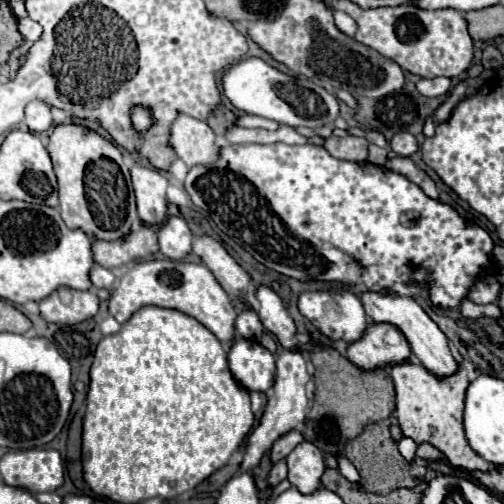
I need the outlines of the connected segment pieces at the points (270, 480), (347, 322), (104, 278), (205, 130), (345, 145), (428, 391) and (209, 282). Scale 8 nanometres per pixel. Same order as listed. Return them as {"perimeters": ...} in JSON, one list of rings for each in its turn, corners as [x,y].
{"perimeters":[[[[282,458],[282,460],[278,460],[274,466],[272,466],[272,470],[270,470],[270,474],[268,474],[268,478],[266,478],[266,484],[270,484],[270,486],[276,486],[280,480],[284,480],[286,478],[286,460]]],[[[328,288],[328,290],[318,290],[318,292],[302,292],[298,298],[298,308],[302,316],[306,316],[322,334],[326,334],[332,340],[354,342],[366,330],[366,314],[364,314],[362,302],[350,290]]],[[[94,264],[92,270],[90,270],[90,282],[92,282],[94,288],[106,288],[106,290],[110,290],[114,286],[114,282],[116,282],[116,276],[110,270],[102,268],[100,264]]],[[[178,114],[170,130],[170,148],[186,166],[210,164],[218,158],[218,144],[210,126],[188,114]]],[[[330,136],[324,142],[324,148],[334,156],[350,162],[364,162],[368,156],[368,140],[366,138],[356,138],[356,136]]],[[[402,362],[390,366],[390,376],[395,386],[395,416],[402,434],[410,436],[416,444],[430,442],[438,450],[446,454],[452,466],[472,470],[490,470],[490,464],[480,458],[468,444],[462,428],[462,412],[464,412],[464,394],[468,388],[466,368],[460,364],[458,370],[450,376],[438,378],[436,374],[428,372],[418,362]]],[[[150,260],[150,262],[134,262],[126,274],[116,282],[108,308],[110,314],[122,324],[126,322],[138,308],[142,306],[162,306],[180,310],[192,318],[196,318],[202,326],[206,326],[220,342],[230,344],[236,336],[234,320],[238,310],[232,306],[228,294],[222,290],[214,274],[204,264],[192,262],[174,262],[174,260]]]]}

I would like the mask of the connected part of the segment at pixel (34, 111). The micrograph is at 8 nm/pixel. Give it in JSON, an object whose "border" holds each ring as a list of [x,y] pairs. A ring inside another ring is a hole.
{"border":[[[34,100],[26,106],[26,118],[24,118],[26,126],[30,128],[30,132],[44,132],[52,126],[52,112],[50,106],[46,102]]]}

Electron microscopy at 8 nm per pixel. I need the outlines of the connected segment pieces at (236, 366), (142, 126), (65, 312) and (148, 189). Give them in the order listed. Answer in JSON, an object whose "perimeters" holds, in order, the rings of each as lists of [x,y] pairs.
{"perimeters":[[[[236,338],[228,352],[228,364],[244,388],[266,392],[272,386],[274,356],[260,342]]],[[[132,106],[132,112],[130,112],[130,118],[132,118],[132,126],[138,134],[146,134],[150,128],[152,128],[152,122],[156,122],[152,118],[152,110],[148,110],[146,106]]],[[[60,288],[48,298],[40,300],[40,314],[46,322],[60,326],[78,324],[92,318],[98,312],[98,296],[94,290]]],[[[136,162],[130,172],[140,218],[146,224],[162,224],[166,220],[168,178],[160,170],[142,166],[140,162]]]]}

